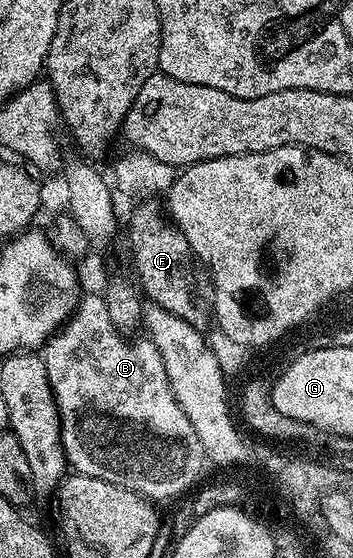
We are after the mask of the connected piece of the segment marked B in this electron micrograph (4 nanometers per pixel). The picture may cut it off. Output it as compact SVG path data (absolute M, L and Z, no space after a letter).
M97 293L86 298L84 295L69 321L45 343L43 357L47 380L61 417L61 447L65 450L66 463L78 474L95 476L145 496L181 494L207 466L205 449L199 436L195 436L191 420L187 420L187 412L183 412L175 398L159 348L148 336L140 337L130 340L118 334L115 324L111 324L111 316L107 316L104 297Z

